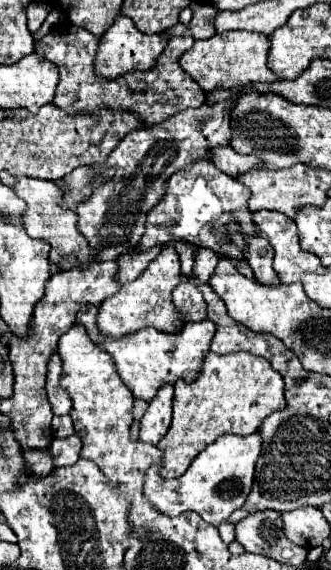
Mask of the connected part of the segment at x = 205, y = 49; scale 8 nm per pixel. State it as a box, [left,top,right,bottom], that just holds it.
[179,31,279,93]

